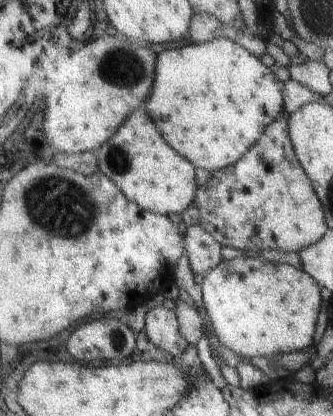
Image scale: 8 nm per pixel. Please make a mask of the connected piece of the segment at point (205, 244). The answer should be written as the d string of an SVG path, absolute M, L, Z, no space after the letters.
M199 224L185 228L183 247L192 273L207 273L222 258L219 254L220 245L213 236Z

